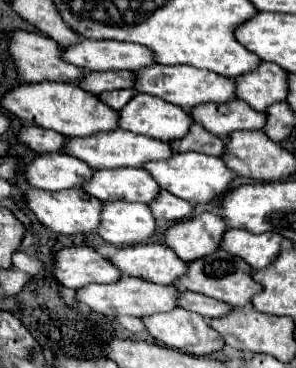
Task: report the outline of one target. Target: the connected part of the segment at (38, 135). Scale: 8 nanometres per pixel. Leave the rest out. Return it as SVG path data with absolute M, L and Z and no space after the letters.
M29 126L19 132L19 138L39 154L51 154L51 152L63 152L67 138L55 130L39 128L39 126Z

